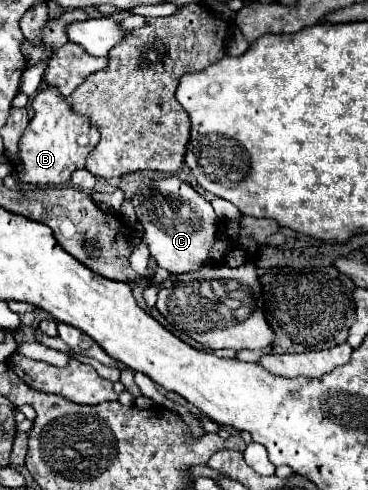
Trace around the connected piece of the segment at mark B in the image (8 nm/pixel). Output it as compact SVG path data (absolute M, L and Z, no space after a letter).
M44 87L32 101L34 117L30 119L22 139L20 139L20 161L18 179L30 185L66 185L76 169L82 169L88 153L96 147L100 139L98 127L90 123L86 115L76 115L68 107L66 97L54 87Z

